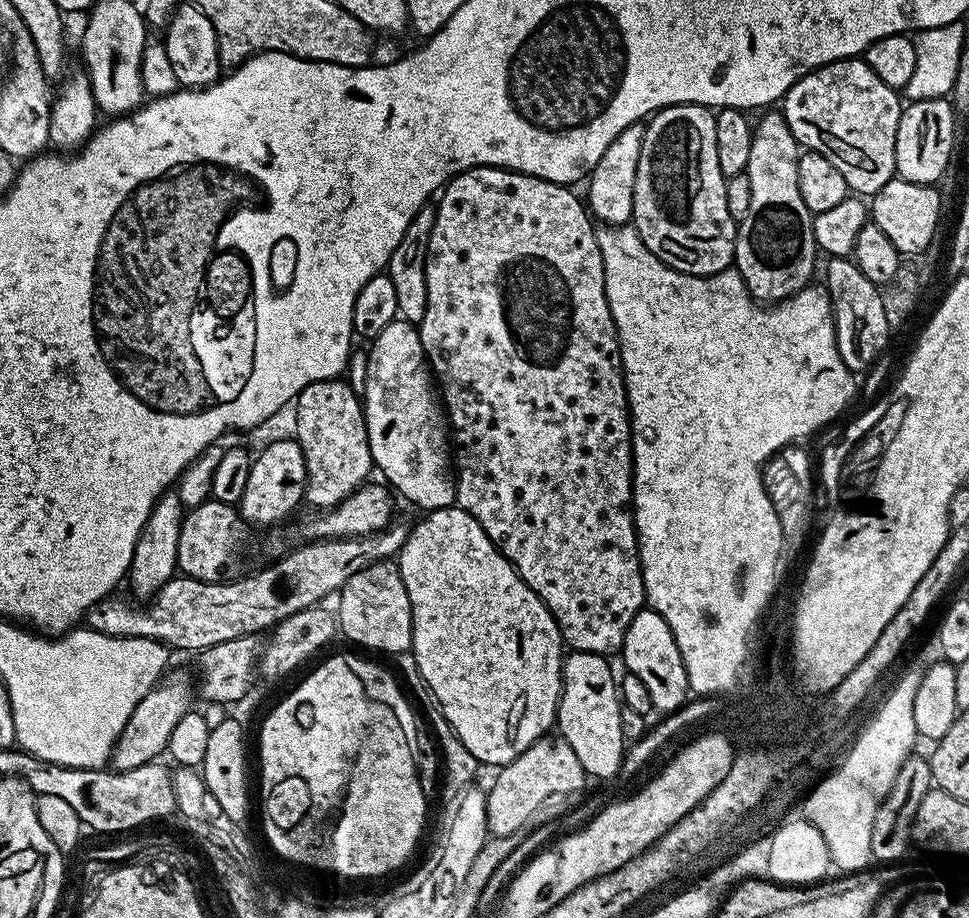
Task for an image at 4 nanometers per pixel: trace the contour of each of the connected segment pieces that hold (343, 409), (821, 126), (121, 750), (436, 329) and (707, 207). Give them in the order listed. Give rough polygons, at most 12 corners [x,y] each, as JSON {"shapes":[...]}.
{"shapes":[[[347,379],[296,395],[304,500],[327,510],[374,472]],[[863,58],[808,72],[782,111],[871,198],[896,176],[901,93]],[[176,672],[138,702],[112,750],[115,771],[167,753],[170,733],[193,707]],[[468,168],[418,325],[456,504],[574,652],[645,607],[593,217]],[[713,109],[644,124],[632,218],[663,264],[733,267]]]}

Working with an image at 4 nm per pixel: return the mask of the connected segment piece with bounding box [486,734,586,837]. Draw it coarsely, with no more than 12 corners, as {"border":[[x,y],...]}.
{"border":[[541,736],[486,792],[488,831],[514,834],[551,793],[581,791],[578,754]]}

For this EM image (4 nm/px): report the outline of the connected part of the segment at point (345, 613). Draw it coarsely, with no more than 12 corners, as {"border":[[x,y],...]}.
{"border":[[379,560],[338,593],[338,628],[376,652],[412,646],[399,563]]}

